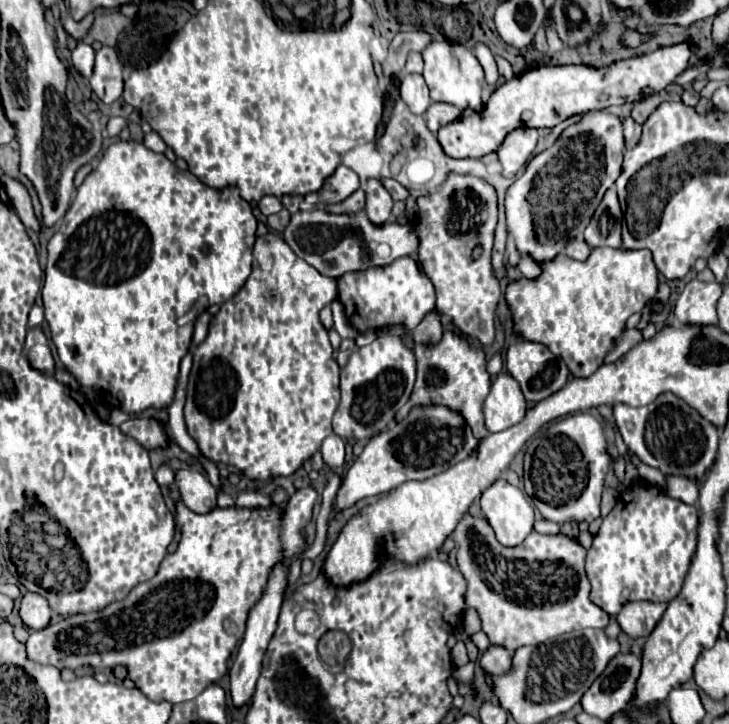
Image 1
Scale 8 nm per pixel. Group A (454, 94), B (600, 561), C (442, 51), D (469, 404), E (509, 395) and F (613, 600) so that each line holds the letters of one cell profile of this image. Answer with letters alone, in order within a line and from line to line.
A C
B F
D
E

